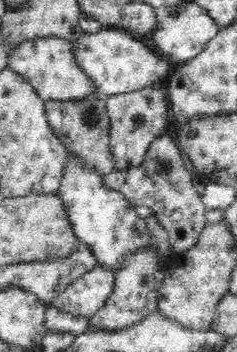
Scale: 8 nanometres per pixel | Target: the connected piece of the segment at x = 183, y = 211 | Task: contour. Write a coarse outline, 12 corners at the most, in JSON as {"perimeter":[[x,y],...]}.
{"perimeter":[[167,133],[140,166],[104,175],[148,206],[174,255],[198,245],[207,208]]}

